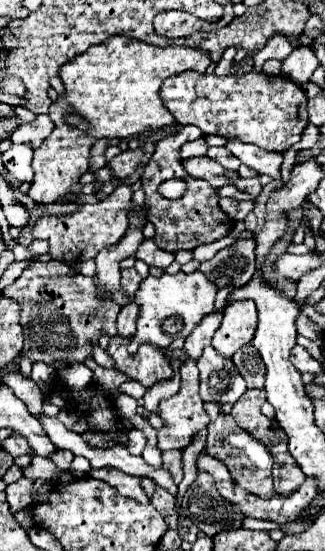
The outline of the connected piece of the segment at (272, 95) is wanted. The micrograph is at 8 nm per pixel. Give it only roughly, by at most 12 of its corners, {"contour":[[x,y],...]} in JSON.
{"contour":[[182,72],[160,96],[178,124],[286,152],[308,124],[286,76]]}

